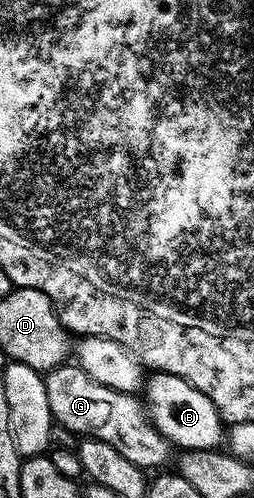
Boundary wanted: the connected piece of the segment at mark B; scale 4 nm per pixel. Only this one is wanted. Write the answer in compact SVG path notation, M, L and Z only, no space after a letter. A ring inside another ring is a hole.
M152 374L145 385L145 406L152 422L168 442L176 448L189 451L214 451L225 439L225 420L219 416L219 410L201 393L193 389L189 381L176 375Z

